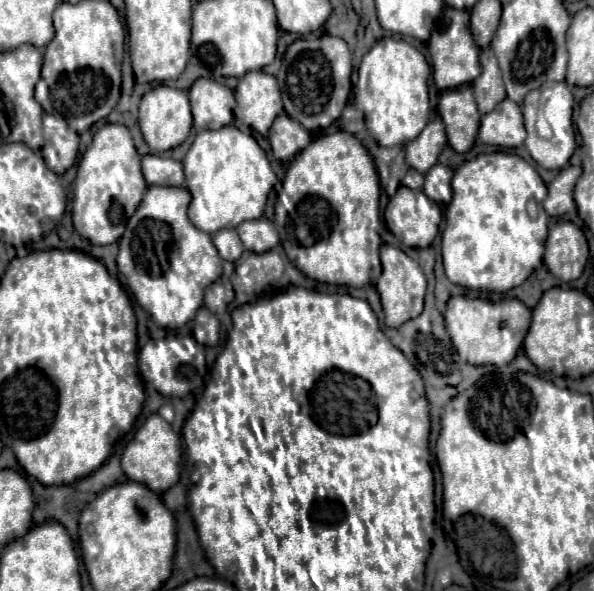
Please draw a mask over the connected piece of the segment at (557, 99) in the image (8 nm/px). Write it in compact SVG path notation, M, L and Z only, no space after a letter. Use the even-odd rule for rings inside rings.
M548 81L540 89L530 91L524 98L522 111L524 111L524 125L528 131L526 147L532 155L532 159L544 169L562 169L564 165L568 165L568 161L576 149L575 131L572 126L574 103L571 88L565 81L557 83Z

